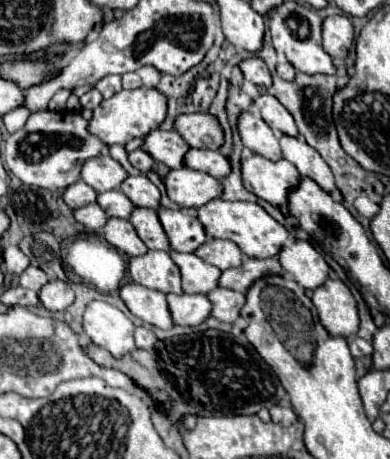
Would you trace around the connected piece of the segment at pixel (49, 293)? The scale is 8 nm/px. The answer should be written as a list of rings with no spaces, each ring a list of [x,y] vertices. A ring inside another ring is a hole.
[[[49,281],[39,291],[39,301],[49,311],[65,311],[75,301],[75,293],[65,281]]]

